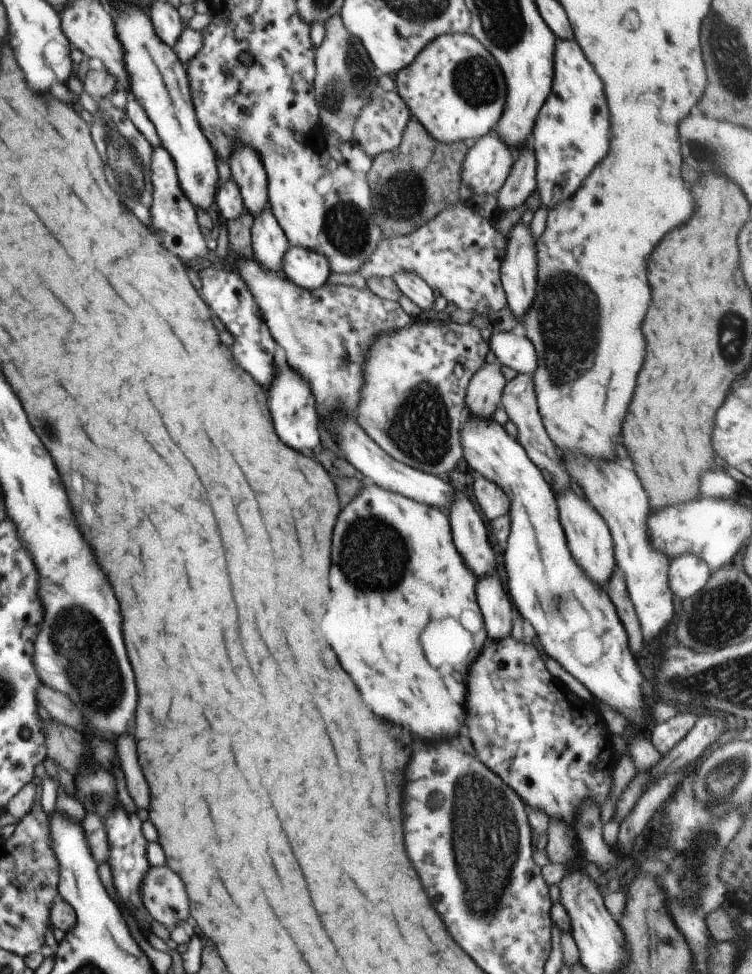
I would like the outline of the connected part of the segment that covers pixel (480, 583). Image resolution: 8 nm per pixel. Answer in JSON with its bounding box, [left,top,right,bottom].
[477,573,512,641]

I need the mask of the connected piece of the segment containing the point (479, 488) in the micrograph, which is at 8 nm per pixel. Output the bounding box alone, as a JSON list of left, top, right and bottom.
[472,473,511,520]

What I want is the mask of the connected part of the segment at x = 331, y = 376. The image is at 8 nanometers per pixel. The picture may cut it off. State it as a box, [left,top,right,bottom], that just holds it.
[231,256,414,450]

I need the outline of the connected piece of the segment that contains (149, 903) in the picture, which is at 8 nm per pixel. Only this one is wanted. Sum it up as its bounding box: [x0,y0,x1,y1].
[142,866,190,930]

